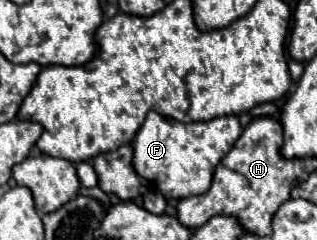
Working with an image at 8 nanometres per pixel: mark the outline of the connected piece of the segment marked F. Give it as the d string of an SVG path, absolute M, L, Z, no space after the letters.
M151 111L133 139L133 169L139 177L157 187L165 199L201 195L211 187L215 165L223 159L223 155L227 155L227 151L239 139L241 131L243 129L237 115L183 125L175 119Z

